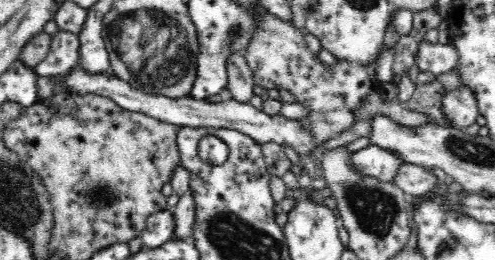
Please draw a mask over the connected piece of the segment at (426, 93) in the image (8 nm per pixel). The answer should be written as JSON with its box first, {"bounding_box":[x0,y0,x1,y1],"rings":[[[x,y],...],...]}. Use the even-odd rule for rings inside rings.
{"bounding_box":[404,80,446,126],"rings":[[[436,80],[429,84],[418,84],[404,106],[411,112],[430,116],[433,122],[446,126],[445,116],[441,110],[441,98],[445,93],[445,85]]]}

